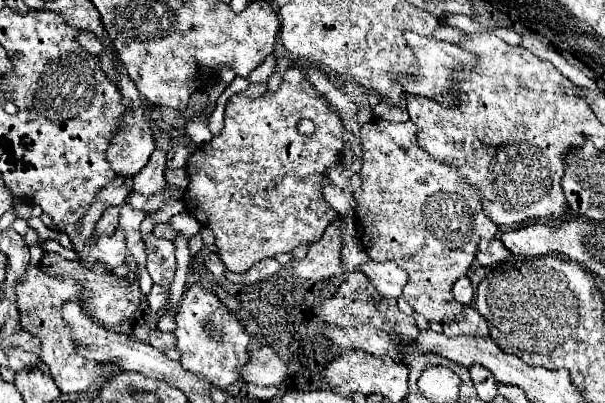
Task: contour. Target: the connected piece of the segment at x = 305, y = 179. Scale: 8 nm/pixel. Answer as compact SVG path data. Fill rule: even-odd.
M293 66L287 68L283 74L279 90L274 93L264 94L258 97L257 100L235 98L233 102L227 104L227 108L225 108L225 128L221 130L221 134L215 136L209 144L201 144L201 146L195 150L195 154L187 160L187 174L191 176L191 182L189 182L189 186L187 186L187 190L185 190L185 196L183 196L187 210L189 210L203 226L207 226L207 228L211 228L211 230L215 232L215 238L217 238L217 240L215 240L215 246L219 248L221 260L223 260L223 264L225 264L227 270L243 274L243 272L247 272L255 262L259 262L259 260L263 260L263 258L269 258L269 256L273 258L273 256L277 256L277 254L281 254L281 252L291 252L293 248L295 248L295 250L291 252L291 256L293 256L295 260L299 260L299 258L303 258L303 256L307 254L307 246L313 244L313 242L317 242L317 240L323 236L325 228L331 224L331 220L337 218L337 212L335 212L335 210L329 206L329 202L325 202L325 198L323 198L323 186L329 184L327 170L329 170L331 166L341 166L341 152L345 152L345 150L349 148L349 142L351 142L349 130L345 128L345 124L341 122L341 118L337 116L337 112L335 112L333 108L329 108L329 102L325 100L325 96L323 96L321 92L317 92L317 90L309 84L309 80L305 78L305 72L303 72L301 68L293 68Z

